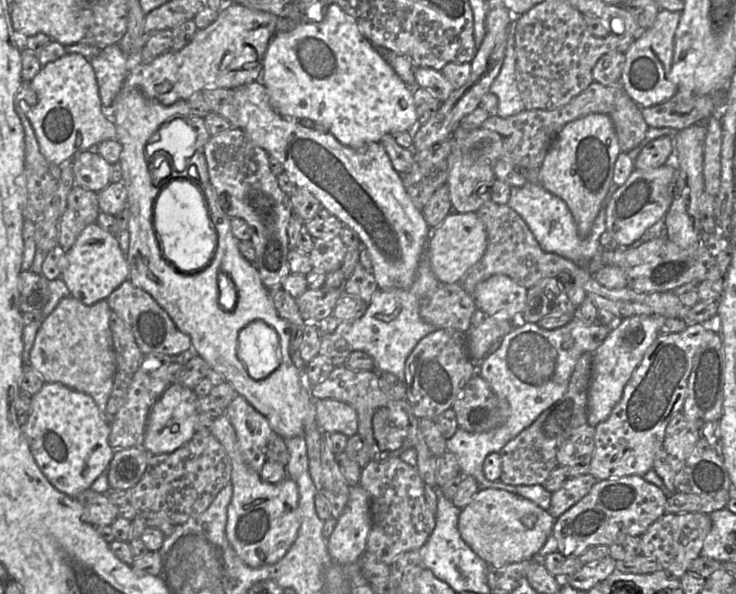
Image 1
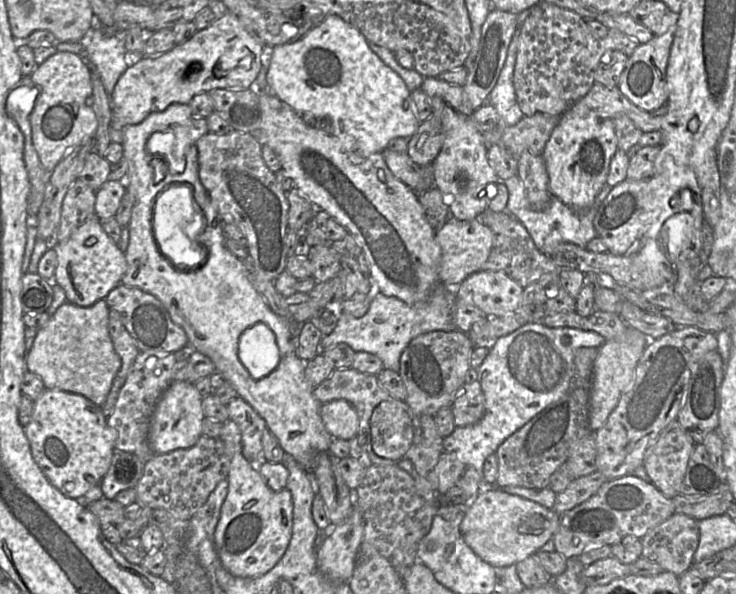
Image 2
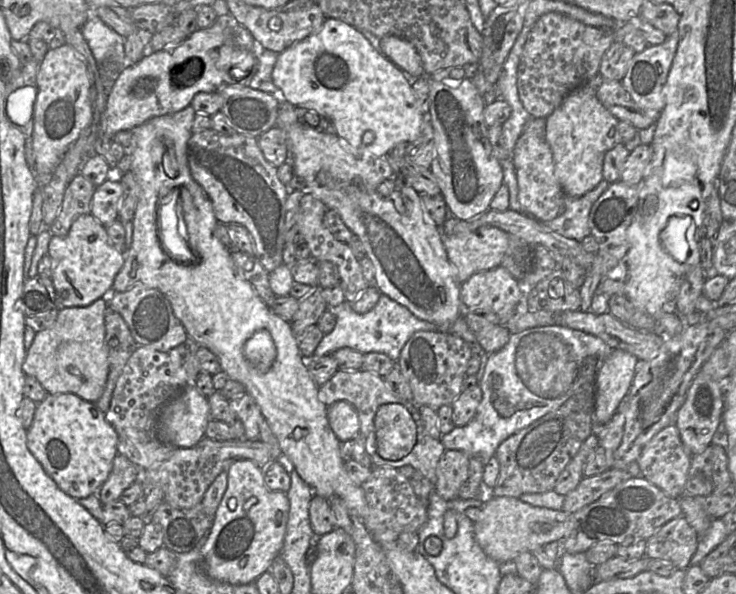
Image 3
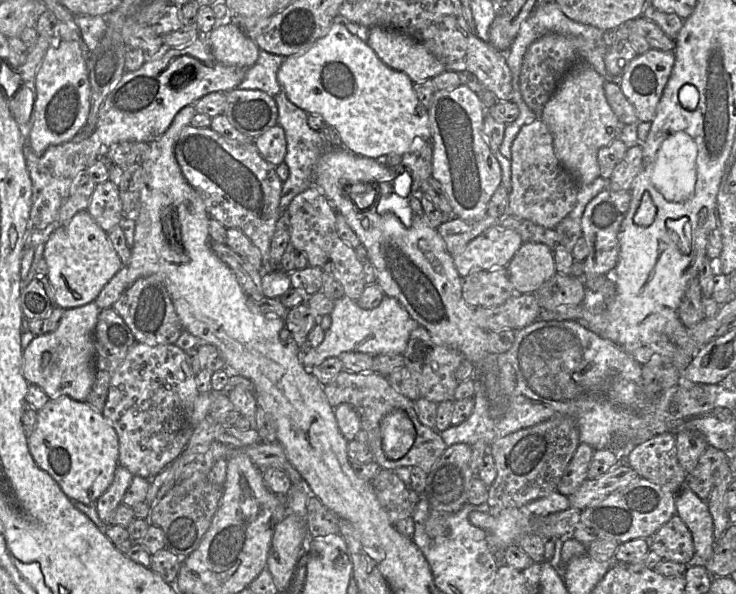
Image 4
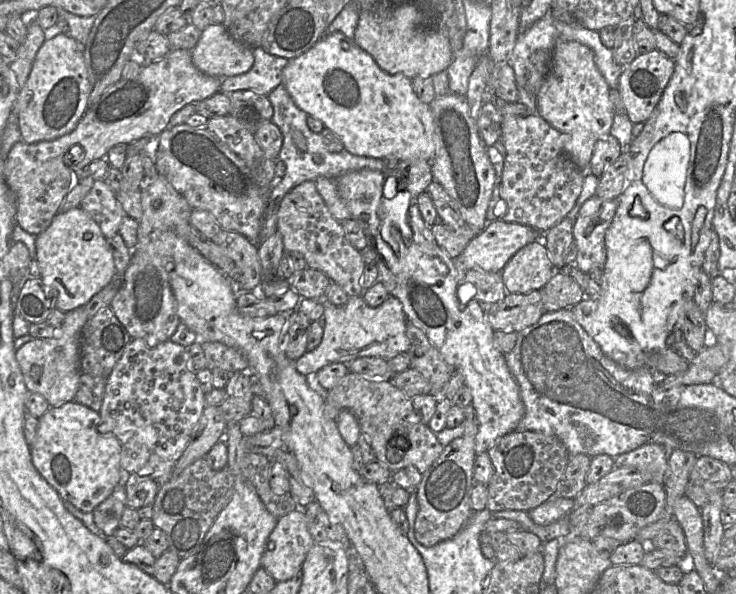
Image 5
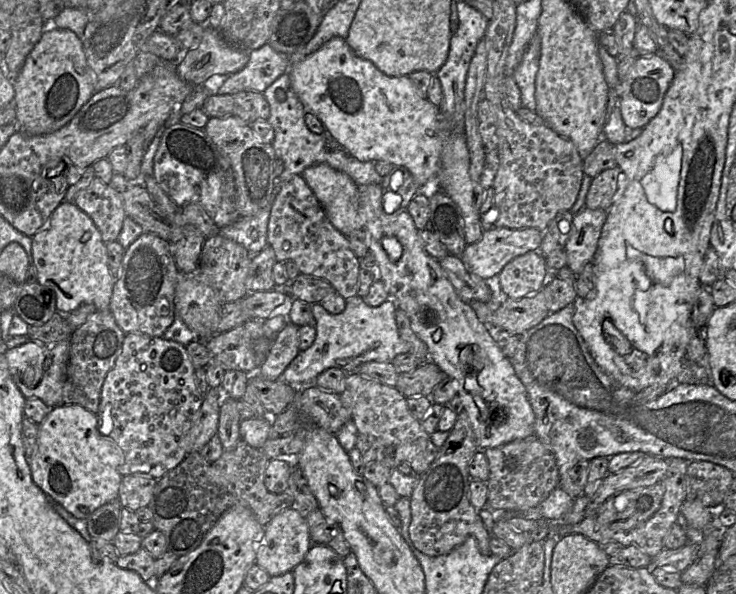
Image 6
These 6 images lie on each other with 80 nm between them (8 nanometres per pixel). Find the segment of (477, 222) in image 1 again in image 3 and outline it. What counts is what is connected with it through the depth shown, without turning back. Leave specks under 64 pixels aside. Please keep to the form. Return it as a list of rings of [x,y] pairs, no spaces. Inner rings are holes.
[[[493,226],[480,227],[466,234],[442,234],[449,261],[460,284],[476,272],[499,266],[508,250],[509,239],[507,232]]]

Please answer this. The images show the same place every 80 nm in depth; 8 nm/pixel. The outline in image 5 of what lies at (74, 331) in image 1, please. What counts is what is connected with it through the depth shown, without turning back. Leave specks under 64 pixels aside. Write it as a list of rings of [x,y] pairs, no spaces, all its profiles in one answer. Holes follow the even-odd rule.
[[[84,307],[68,311],[61,329],[54,337],[33,338],[16,350],[15,357],[27,389],[41,394],[51,407],[74,401],[80,384],[80,337],[88,320]]]

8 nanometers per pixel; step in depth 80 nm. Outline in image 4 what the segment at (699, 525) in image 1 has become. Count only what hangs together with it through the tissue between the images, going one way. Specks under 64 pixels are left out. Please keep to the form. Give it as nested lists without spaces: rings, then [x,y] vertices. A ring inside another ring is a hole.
[[[677,515],[672,516],[650,538],[649,549],[657,553],[663,560],[686,566],[695,554],[691,533]]]

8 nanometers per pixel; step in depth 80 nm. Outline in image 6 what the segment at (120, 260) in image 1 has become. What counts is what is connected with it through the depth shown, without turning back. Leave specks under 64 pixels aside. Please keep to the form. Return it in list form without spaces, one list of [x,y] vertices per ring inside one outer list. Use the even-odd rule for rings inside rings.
[[[63,201],[52,213],[47,223],[32,236],[32,256],[34,264],[37,268],[37,282],[55,292],[56,308],[58,312],[69,314],[83,304],[93,304],[96,307],[96,311],[109,309],[113,287],[116,281],[113,279],[109,270],[106,243],[102,240],[101,232],[95,226],[92,219],[86,213],[84,213],[74,202]]]

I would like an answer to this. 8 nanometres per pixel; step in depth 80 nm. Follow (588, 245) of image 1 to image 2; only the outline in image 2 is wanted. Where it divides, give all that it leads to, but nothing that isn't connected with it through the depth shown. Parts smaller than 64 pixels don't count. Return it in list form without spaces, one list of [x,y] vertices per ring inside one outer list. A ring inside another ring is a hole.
[[[518,176],[508,178],[503,183],[509,194],[506,211],[525,226],[536,247],[546,255],[553,254],[558,245],[562,243],[573,243],[581,248],[586,248],[588,242],[597,235],[593,225],[596,212],[612,189],[611,186],[605,184],[597,194],[594,204],[584,212],[573,210],[556,197],[552,197],[543,211],[534,211],[528,201],[525,186]]]

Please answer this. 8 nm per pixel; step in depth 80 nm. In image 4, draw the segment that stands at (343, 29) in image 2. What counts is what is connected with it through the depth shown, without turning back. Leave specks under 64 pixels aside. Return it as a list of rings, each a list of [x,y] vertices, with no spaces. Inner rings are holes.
[[[333,22],[328,33],[324,37],[318,39],[306,51],[285,58],[278,71],[277,78],[282,90],[285,92],[286,96],[293,104],[307,112],[307,114],[320,116],[325,124],[334,127],[341,137],[343,148],[346,151],[350,151],[356,155],[368,157],[375,160],[379,157],[386,157],[392,153],[403,156],[409,151],[411,145],[415,141],[429,141],[432,139],[428,109],[422,106],[418,100],[418,97],[413,89],[413,82],[411,79],[404,72],[393,70],[388,67],[377,56],[373,49],[369,47],[367,42],[364,42],[357,36],[351,34],[349,30],[341,23]]]

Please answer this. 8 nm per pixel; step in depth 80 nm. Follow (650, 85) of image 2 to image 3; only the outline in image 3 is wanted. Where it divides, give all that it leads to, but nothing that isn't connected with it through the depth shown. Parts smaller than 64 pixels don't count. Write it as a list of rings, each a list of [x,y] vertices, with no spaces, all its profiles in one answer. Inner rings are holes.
[[[674,32],[672,35],[666,36],[666,40],[659,45],[647,46],[642,52],[636,53],[630,60],[627,71],[620,83],[624,90],[628,93],[632,101],[641,109],[645,111],[660,112],[664,107],[664,97],[662,95],[662,89],[667,80],[669,70],[675,52],[678,45],[678,32]]]

